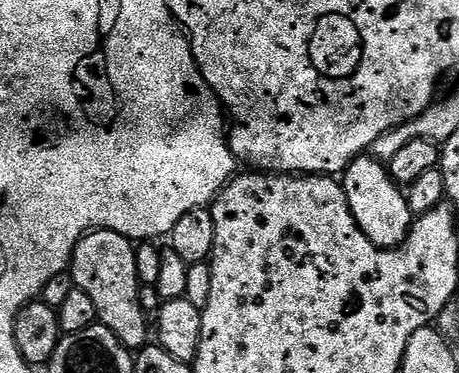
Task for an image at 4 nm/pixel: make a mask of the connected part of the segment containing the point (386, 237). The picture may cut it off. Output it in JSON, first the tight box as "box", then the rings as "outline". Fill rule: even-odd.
{"box":[341,157,413,248],"outline":[[[360,157],[347,166],[341,176],[343,192],[349,201],[349,209],[353,213],[355,223],[373,241],[373,245],[381,248],[400,247],[405,237],[411,232],[413,216],[407,204],[406,194],[401,190],[400,184],[391,177],[386,166],[378,163],[380,160]]]}

